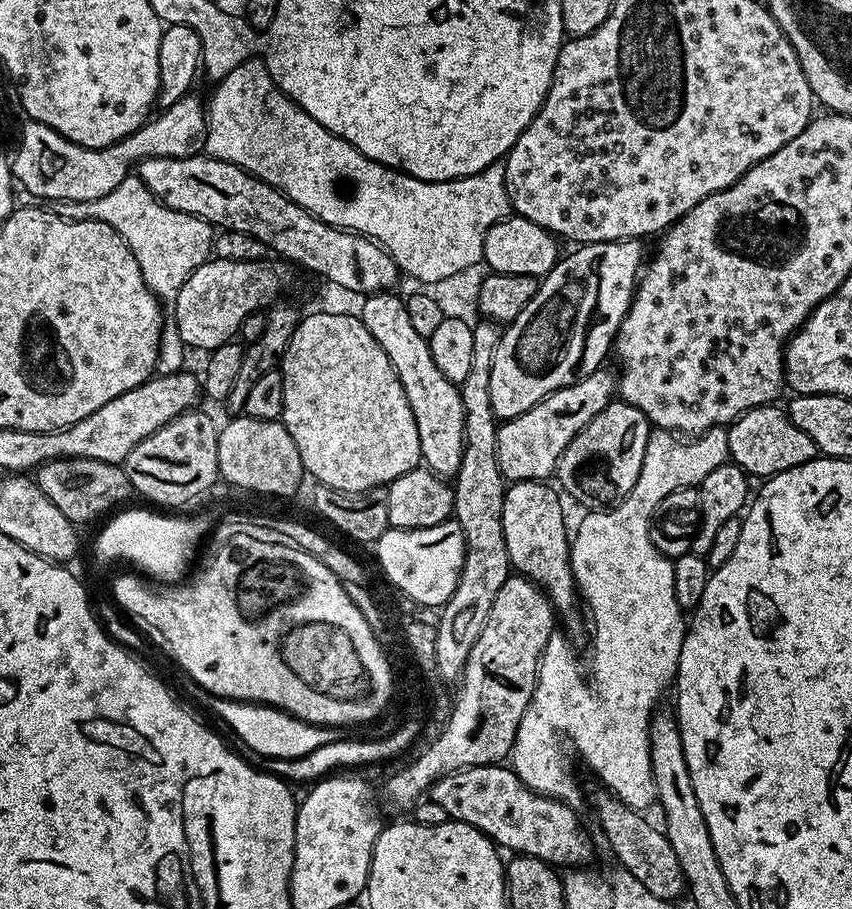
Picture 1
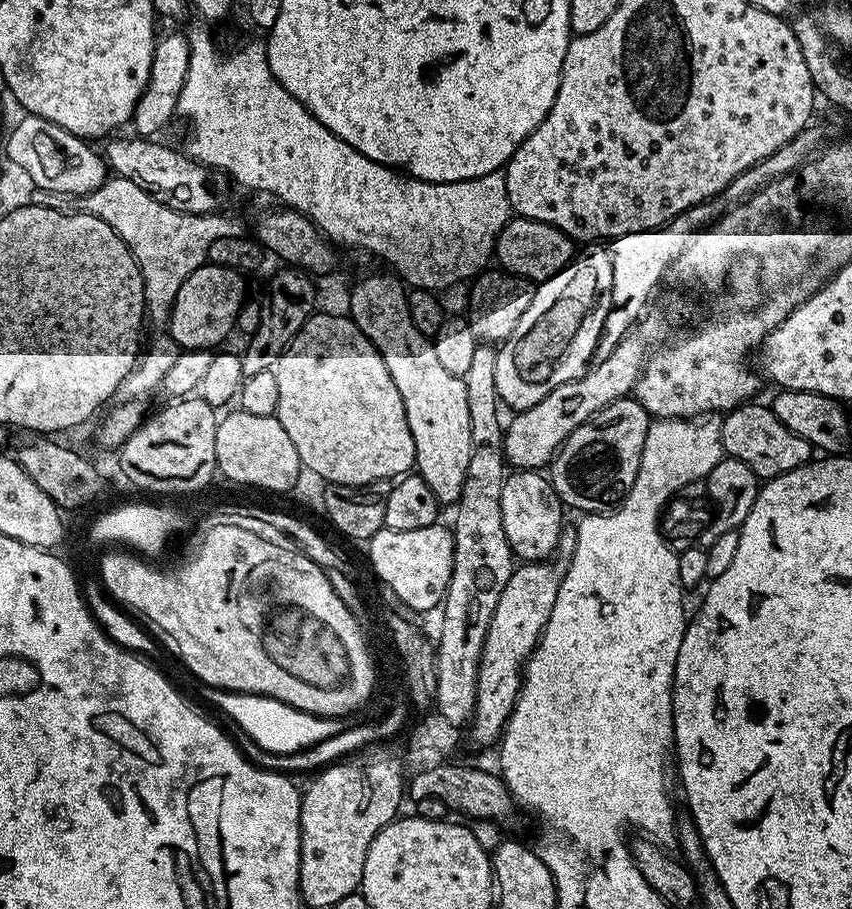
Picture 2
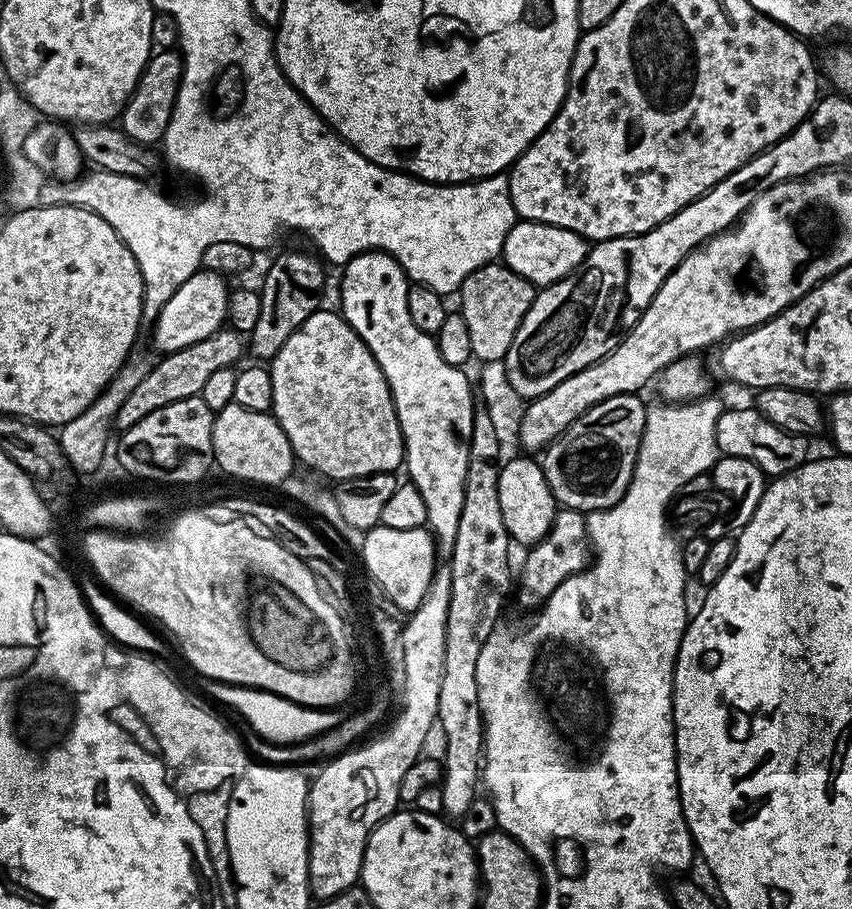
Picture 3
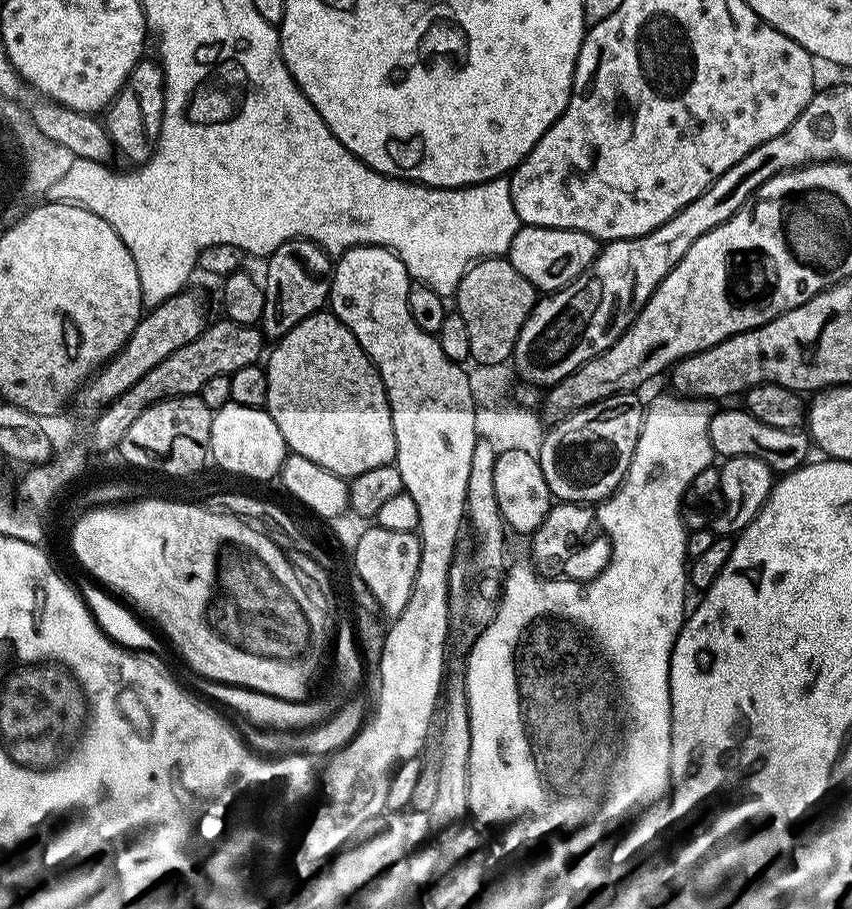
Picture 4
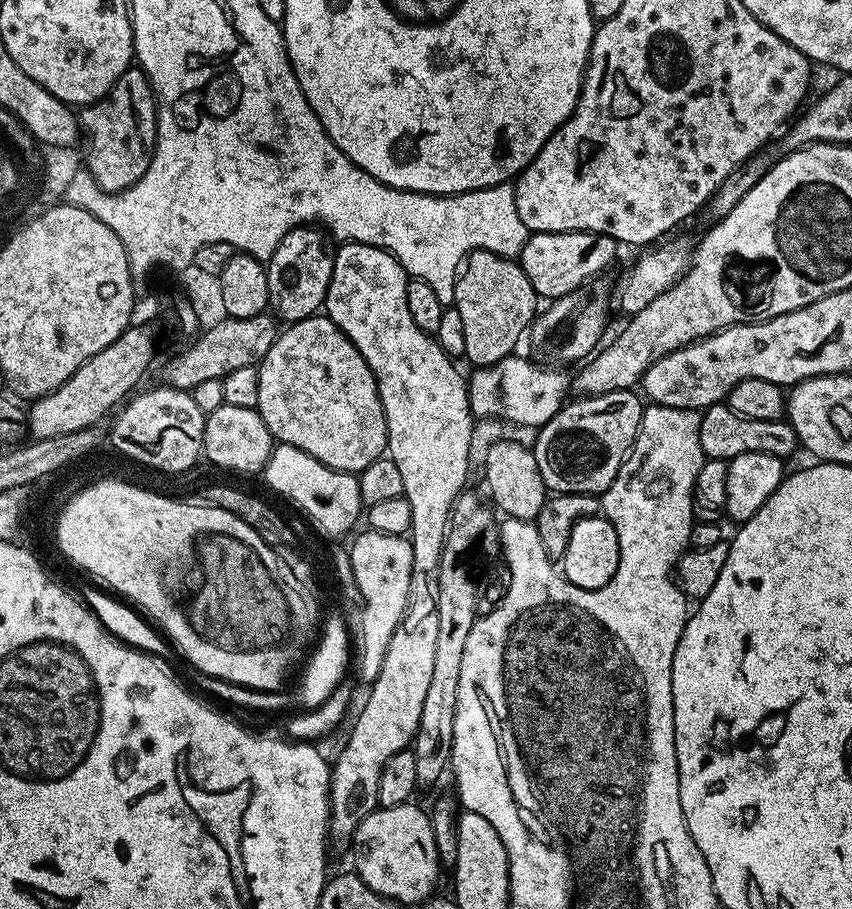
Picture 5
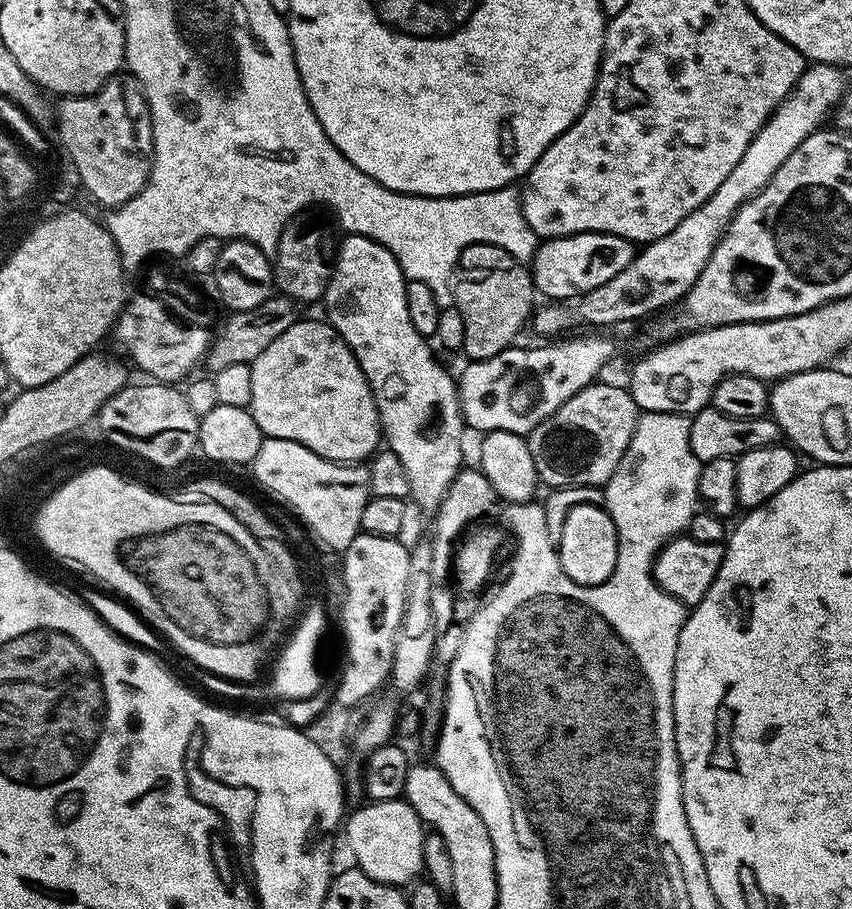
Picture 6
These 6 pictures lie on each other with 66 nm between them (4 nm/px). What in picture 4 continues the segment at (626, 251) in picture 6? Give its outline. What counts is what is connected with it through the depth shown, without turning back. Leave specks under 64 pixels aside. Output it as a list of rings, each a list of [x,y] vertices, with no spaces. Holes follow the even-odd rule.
[[[529,224],[521,226],[518,234],[514,234],[506,259],[537,290],[551,294],[581,276],[592,265],[601,247],[596,237],[573,228],[543,228]]]

